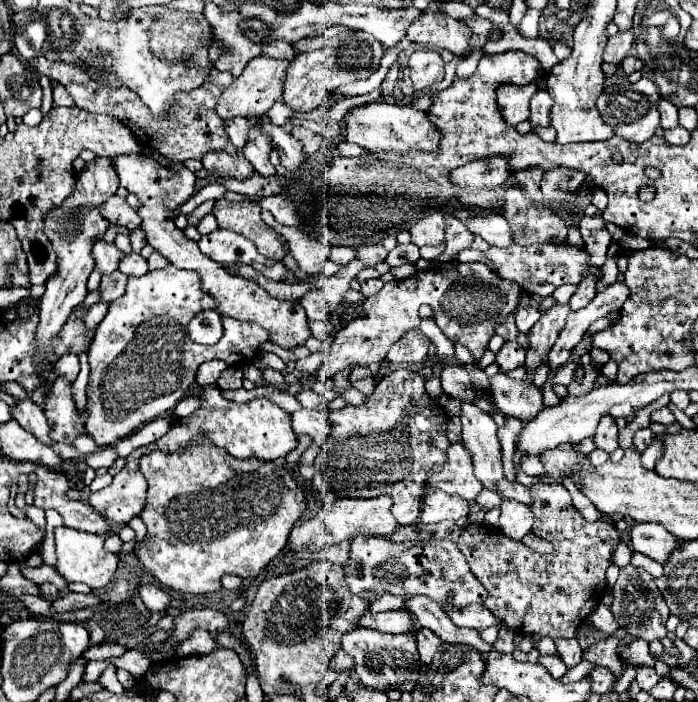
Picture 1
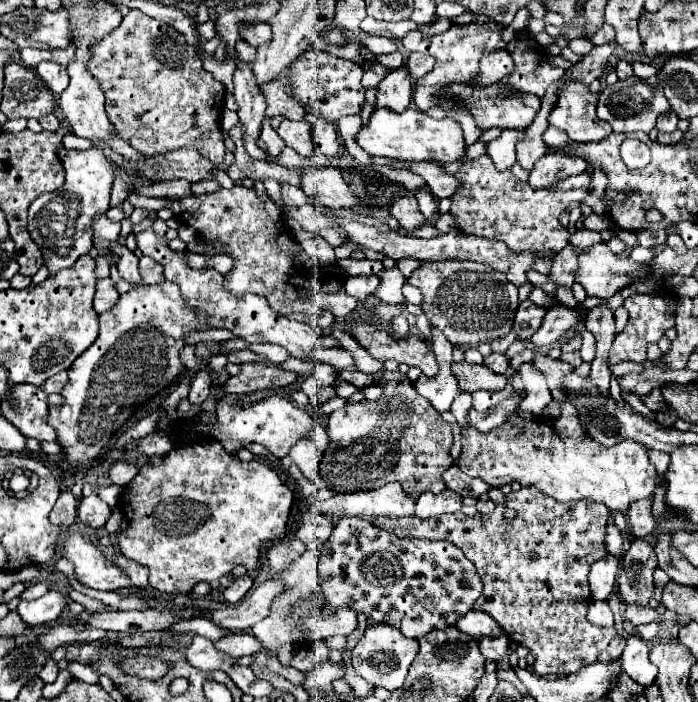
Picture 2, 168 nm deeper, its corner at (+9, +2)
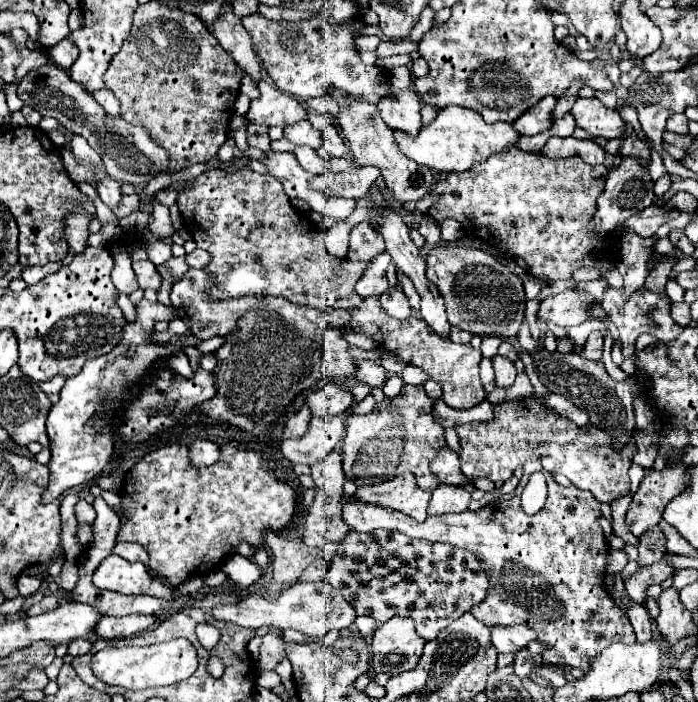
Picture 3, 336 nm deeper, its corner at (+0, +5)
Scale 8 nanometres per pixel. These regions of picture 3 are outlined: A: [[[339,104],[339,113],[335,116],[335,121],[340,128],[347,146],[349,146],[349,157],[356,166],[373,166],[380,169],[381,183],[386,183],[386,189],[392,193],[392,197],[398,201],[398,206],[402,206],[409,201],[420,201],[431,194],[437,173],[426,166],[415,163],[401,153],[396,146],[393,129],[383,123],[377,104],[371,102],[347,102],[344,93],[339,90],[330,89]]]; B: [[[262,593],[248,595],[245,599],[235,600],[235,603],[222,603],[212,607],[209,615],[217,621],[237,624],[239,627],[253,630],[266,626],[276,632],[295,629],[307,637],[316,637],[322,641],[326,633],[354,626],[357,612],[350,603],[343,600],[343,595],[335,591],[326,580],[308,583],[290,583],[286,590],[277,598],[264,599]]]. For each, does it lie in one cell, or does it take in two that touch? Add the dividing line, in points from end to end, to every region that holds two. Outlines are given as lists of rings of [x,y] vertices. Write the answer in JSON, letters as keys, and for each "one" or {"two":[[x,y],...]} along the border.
{"A":"one","B":"one"}

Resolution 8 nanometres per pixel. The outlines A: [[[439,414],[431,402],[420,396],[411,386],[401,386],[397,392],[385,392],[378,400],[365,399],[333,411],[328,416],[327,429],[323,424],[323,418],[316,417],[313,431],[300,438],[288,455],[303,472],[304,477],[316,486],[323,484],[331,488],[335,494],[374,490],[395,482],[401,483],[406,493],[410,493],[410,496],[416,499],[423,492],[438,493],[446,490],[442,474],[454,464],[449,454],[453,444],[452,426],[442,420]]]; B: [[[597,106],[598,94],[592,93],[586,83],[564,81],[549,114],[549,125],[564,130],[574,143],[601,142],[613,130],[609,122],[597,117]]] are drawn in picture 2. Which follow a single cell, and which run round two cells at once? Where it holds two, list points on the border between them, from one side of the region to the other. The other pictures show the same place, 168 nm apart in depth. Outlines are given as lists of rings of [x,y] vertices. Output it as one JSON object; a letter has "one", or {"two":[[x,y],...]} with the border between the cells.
{"A":{"two":[[327,429],[326,433],[329,442],[319,463],[319,472],[323,483]]},"B":"one"}

